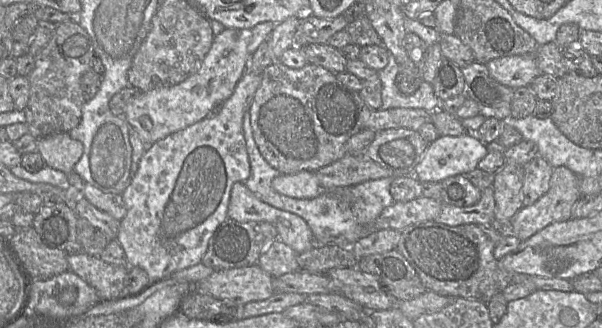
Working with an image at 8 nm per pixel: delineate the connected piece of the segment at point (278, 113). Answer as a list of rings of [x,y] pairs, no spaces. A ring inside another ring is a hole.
[[[274,61],[262,73],[262,82],[249,112],[253,136],[261,155],[272,168],[290,175],[302,171],[316,172],[343,158],[347,154],[347,141],[363,129],[370,111],[359,92],[340,82],[336,74],[324,67],[307,63],[300,69],[294,69]]]

